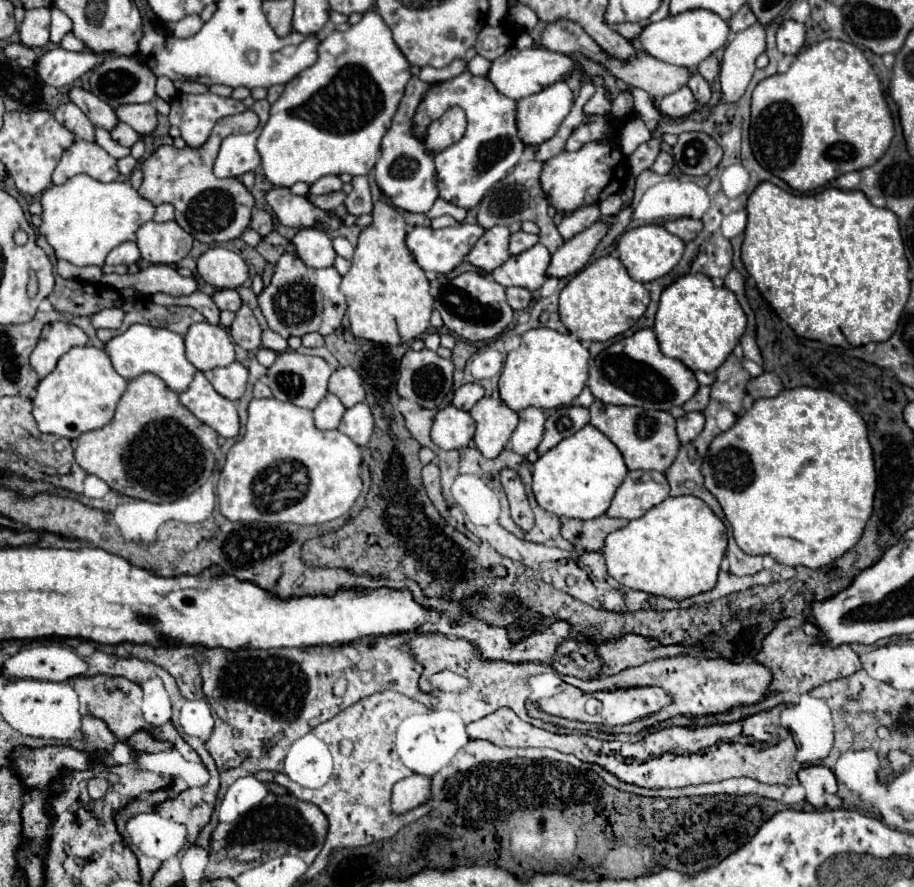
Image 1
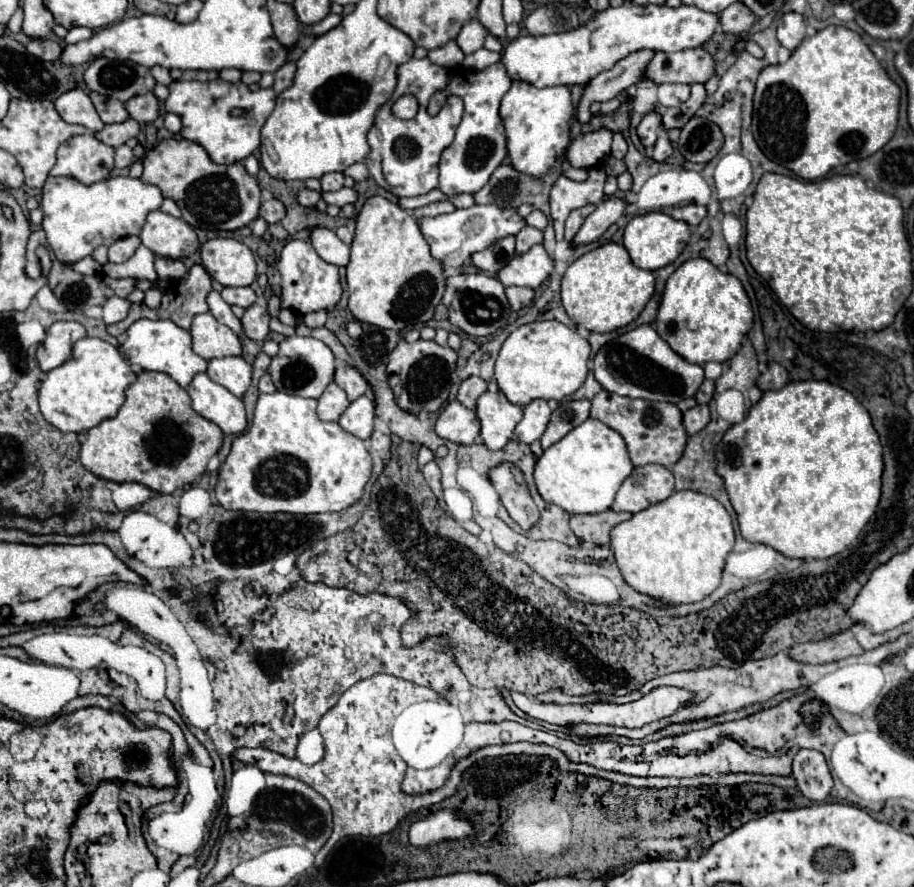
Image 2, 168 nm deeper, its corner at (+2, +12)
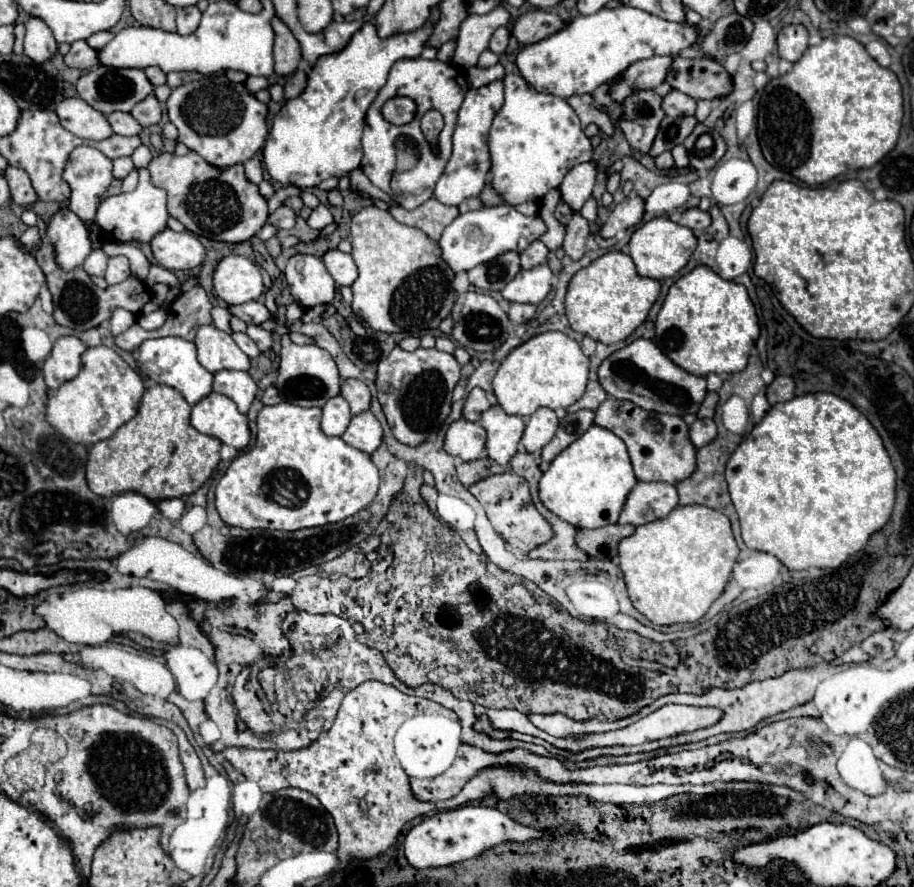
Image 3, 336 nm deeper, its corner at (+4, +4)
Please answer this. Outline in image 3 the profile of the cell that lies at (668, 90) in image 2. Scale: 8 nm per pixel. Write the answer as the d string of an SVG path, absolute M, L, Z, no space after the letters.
M672 90L668 96L664 96L662 108L668 116L692 116L696 112L696 100L678 90Z

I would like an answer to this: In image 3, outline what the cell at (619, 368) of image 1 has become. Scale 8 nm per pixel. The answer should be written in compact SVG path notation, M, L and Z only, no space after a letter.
M638 338L632 344L620 348L618 352L610 354L598 368L598 380L602 388L618 400L630 400L644 410L678 416L696 414L700 408L698 404L708 392L704 378L676 366L666 354L660 352L660 348L652 340L646 338Z

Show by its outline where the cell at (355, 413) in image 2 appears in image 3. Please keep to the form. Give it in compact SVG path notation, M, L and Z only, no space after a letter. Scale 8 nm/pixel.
M366 410L352 418L350 426L342 434L342 440L366 454L372 454L382 444L382 426L376 416Z

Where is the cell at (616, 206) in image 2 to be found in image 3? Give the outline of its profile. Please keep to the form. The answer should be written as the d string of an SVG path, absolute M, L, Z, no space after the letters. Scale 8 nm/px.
M628 196L610 212L608 220L600 228L600 234L604 238L614 238L616 232L640 224L642 218L644 218L644 200L640 196Z

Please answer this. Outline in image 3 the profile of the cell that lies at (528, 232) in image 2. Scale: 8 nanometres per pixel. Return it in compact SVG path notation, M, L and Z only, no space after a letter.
M536 240L530 248L526 248L526 250L520 254L522 268L528 270L528 268L534 268L534 266L546 264L546 256L548 256L548 248L546 248L540 240Z

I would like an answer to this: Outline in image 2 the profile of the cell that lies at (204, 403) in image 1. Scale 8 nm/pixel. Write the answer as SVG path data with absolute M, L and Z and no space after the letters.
M200 372L186 388L192 408L220 426L224 434L240 434L246 428L246 412L240 398L230 394L224 386L212 382L208 374Z

